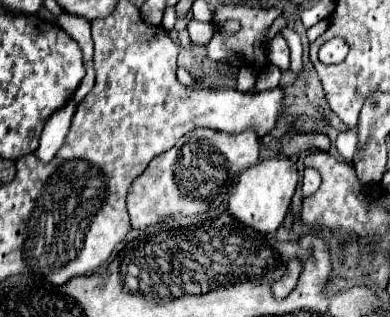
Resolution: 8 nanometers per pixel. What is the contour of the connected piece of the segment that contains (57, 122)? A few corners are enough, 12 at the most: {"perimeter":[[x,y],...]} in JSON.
{"perimeter":[[69,101],[47,121],[37,157],[47,163],[65,143],[75,115]]}

